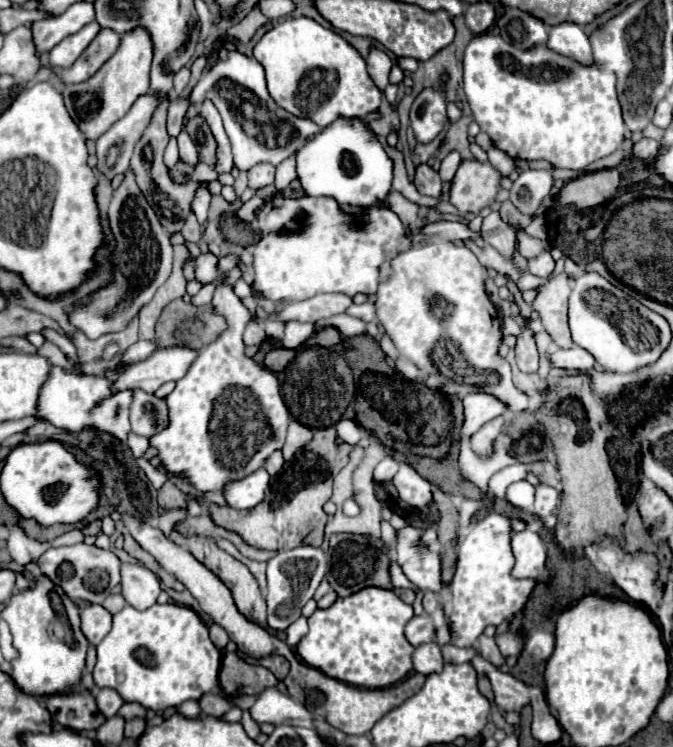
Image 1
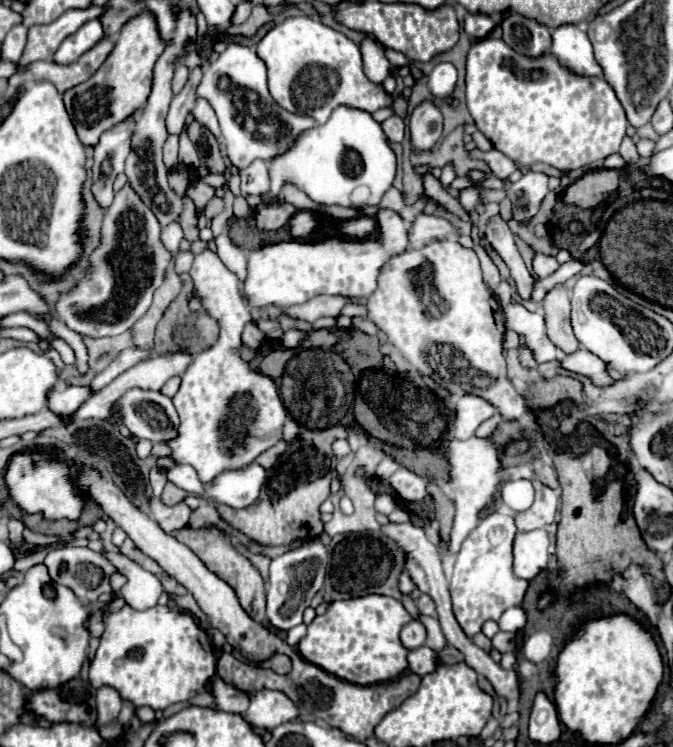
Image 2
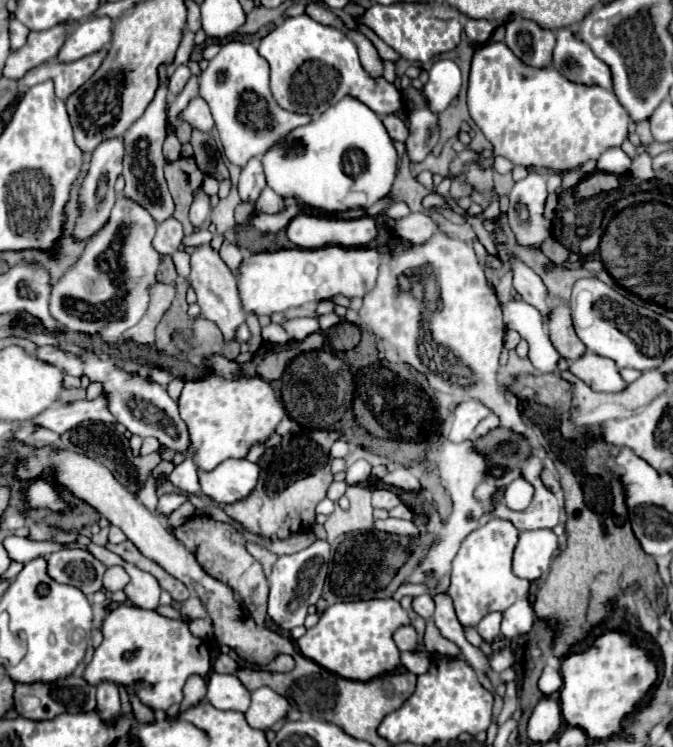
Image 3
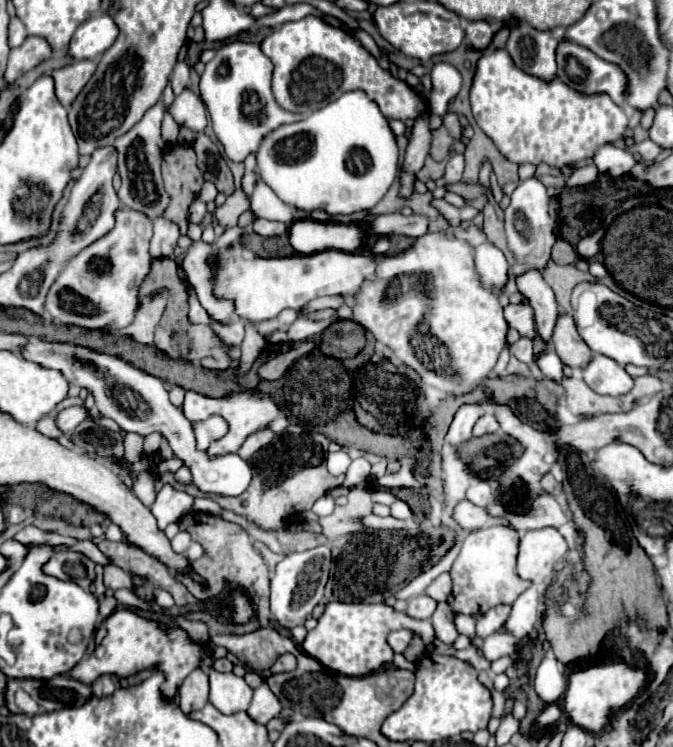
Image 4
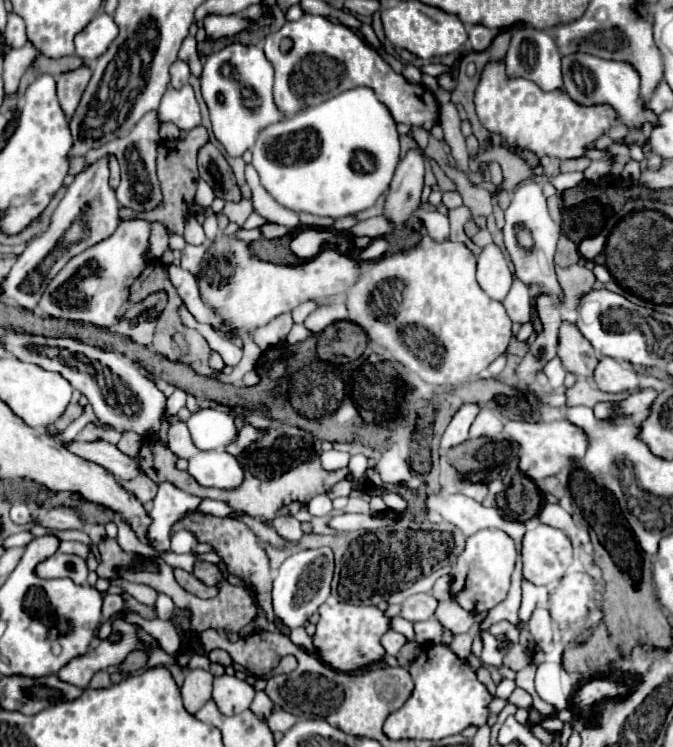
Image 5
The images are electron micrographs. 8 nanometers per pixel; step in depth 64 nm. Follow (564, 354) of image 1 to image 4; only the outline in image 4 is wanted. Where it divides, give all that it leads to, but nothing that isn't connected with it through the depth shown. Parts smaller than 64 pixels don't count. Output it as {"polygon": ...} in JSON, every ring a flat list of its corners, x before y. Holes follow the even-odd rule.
{"polygon":[[594,354,592,364,588,364,588,368,582,368,582,376,586,384,598,394,620,396,630,392,634,386,634,378,624,372,624,366,602,354]]}

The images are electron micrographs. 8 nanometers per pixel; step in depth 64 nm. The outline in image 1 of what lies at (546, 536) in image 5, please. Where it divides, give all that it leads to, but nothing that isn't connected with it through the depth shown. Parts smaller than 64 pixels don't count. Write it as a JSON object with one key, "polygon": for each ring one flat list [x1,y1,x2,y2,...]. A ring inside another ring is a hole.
{"polygon":[[534,530,514,532,512,550,516,558,516,566,512,570,514,578,538,578,546,568,548,548,546,542]]}

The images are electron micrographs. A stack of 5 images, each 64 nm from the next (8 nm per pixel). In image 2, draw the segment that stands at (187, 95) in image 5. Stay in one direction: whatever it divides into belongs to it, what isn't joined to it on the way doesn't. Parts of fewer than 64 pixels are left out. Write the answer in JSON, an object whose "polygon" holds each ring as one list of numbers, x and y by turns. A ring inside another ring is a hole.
{"polygon":[[204,98,196,100,196,106,192,108,192,116,194,116,196,122,200,122,204,128,208,128,216,138,220,138,220,128,218,128,216,114,212,112,212,106]]}

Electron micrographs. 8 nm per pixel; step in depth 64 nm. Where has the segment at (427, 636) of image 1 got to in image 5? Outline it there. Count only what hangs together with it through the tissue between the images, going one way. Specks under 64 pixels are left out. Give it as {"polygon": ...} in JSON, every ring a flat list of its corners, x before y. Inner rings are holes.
{"polygon":[[386,632,384,636,382,636,382,640,380,640,380,644,382,644,382,648,386,650,386,654,390,654,390,656,396,656,398,652,400,652,400,648,406,644,406,638,402,636,402,634,398,634,398,632]]}

